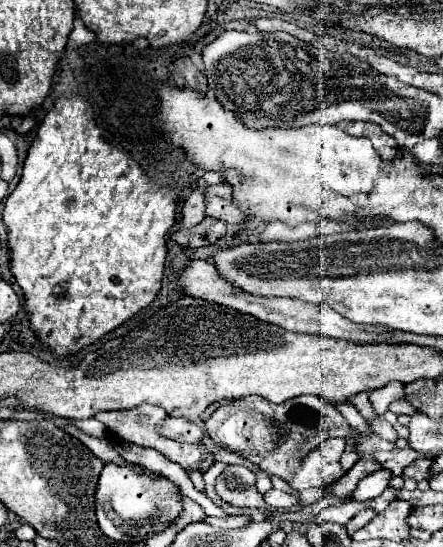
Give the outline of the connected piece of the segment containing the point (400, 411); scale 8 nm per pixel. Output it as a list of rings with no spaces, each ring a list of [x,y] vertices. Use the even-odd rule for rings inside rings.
[[[406,399],[394,401],[394,403],[390,405],[390,411],[396,413],[396,415],[414,415],[414,413],[416,413],[416,409],[414,409]]]

